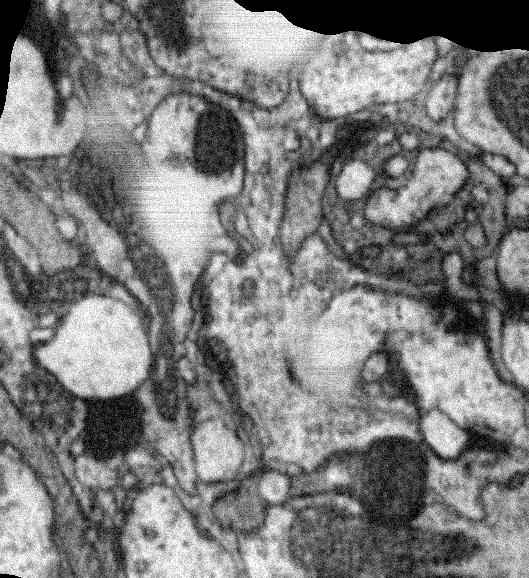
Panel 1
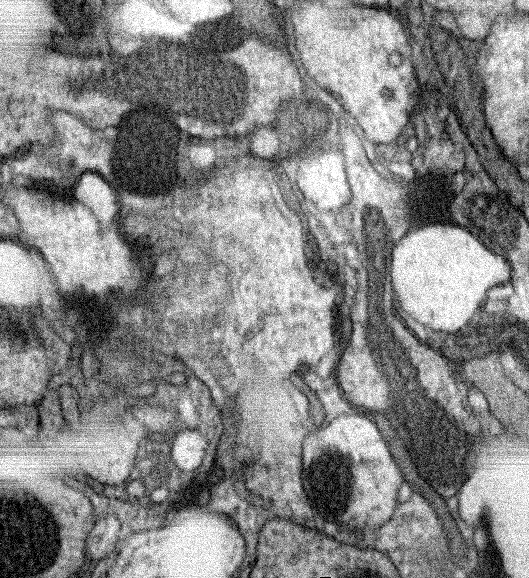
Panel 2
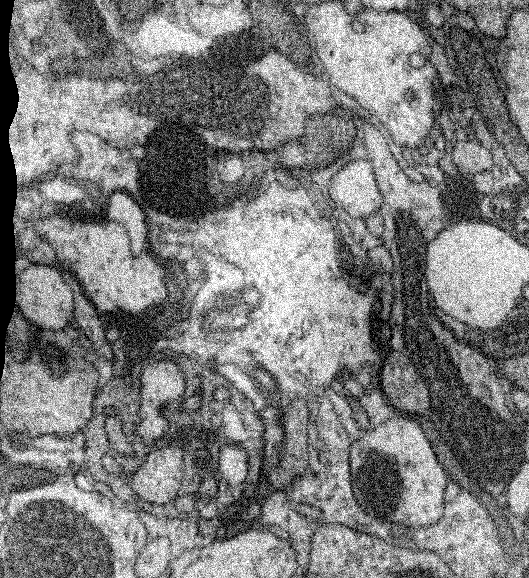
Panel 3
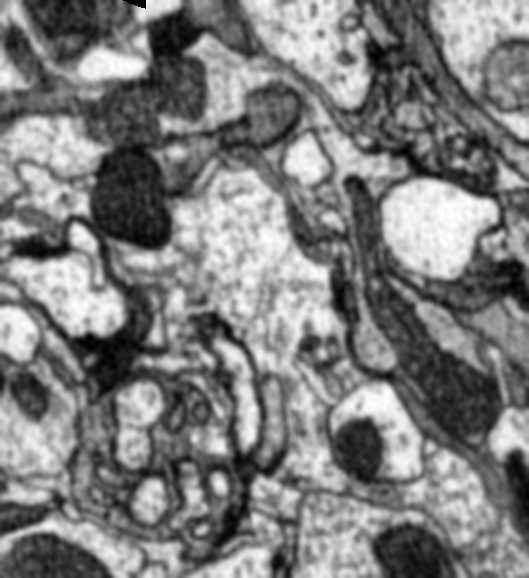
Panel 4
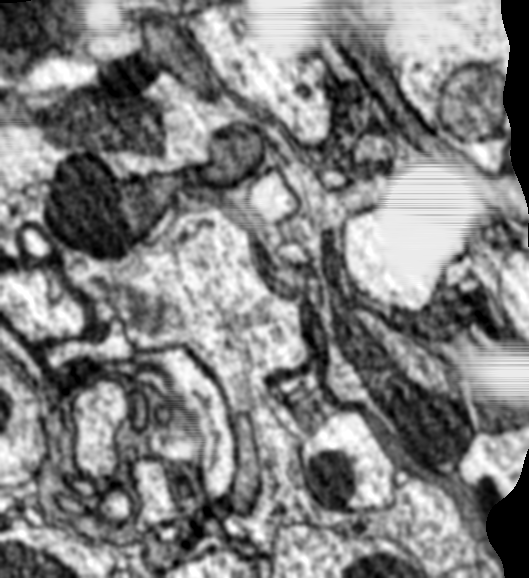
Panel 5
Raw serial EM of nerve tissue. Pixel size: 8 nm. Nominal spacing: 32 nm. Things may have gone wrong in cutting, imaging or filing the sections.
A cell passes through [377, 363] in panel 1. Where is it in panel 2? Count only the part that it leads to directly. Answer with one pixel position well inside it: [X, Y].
[165, 266]

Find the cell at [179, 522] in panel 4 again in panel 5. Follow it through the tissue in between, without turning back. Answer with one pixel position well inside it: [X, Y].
[158, 507]

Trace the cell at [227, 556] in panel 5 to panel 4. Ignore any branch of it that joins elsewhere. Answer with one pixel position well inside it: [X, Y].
[253, 577]

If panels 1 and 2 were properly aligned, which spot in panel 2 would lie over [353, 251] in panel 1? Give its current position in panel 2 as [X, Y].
[190, 378]

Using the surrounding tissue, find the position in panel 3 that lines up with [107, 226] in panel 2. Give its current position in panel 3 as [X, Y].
[140, 245]

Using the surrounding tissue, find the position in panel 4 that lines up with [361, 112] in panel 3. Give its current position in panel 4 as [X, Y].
[300, 80]

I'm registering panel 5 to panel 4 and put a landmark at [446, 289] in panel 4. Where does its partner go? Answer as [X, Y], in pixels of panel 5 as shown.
[413, 318]

